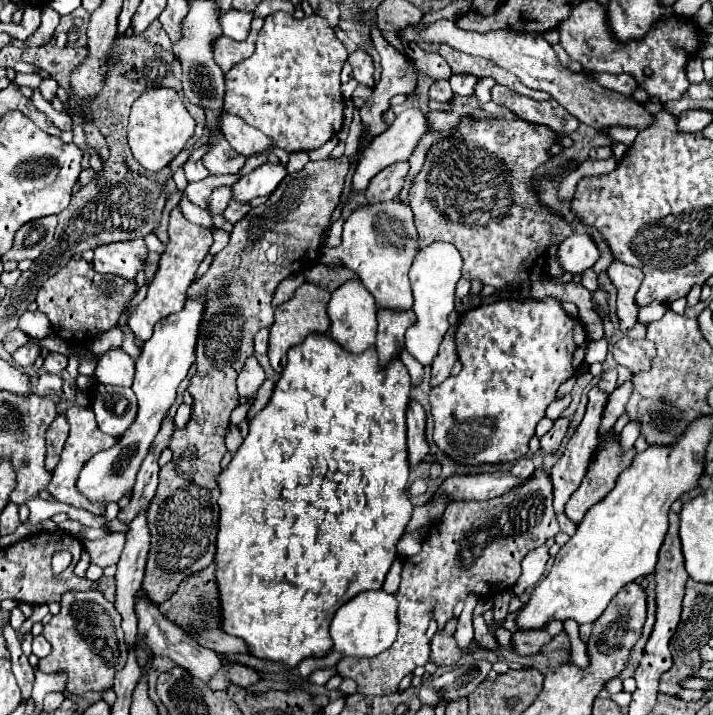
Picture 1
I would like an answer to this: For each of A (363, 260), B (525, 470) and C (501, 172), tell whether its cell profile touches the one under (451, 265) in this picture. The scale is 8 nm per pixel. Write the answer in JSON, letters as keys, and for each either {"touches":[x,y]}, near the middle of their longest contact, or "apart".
{"A":{"touches":[410,281]},"B":"apart","C":{"touches":[450,244]}}

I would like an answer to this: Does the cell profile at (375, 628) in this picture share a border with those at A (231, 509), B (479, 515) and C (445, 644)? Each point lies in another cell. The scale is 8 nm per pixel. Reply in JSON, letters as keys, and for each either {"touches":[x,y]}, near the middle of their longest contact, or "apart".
{"A":{"touches":[340,607]},"B":{"touches":[391,644]},"C":"apart"}

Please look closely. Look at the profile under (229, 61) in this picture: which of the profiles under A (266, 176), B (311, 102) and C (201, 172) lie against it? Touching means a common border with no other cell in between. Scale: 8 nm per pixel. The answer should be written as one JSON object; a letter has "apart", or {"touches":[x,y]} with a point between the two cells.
{"A":"apart","B":{"touches":[254,49]},"C":"apart"}

